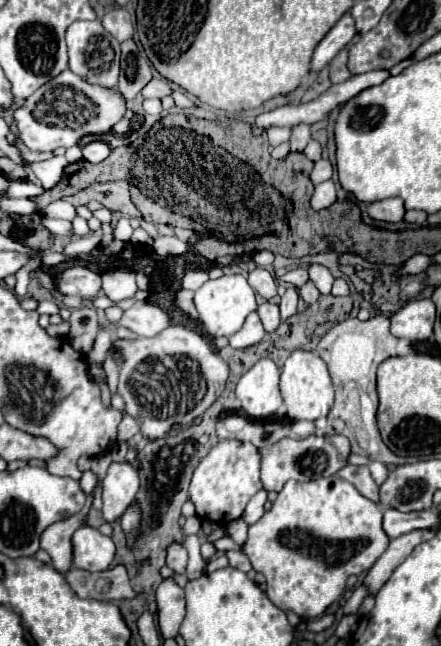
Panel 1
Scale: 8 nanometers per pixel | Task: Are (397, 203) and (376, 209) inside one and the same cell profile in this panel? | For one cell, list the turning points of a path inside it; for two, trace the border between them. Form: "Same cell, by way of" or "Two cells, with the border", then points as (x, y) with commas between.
Same cell, by way of (386, 205)

